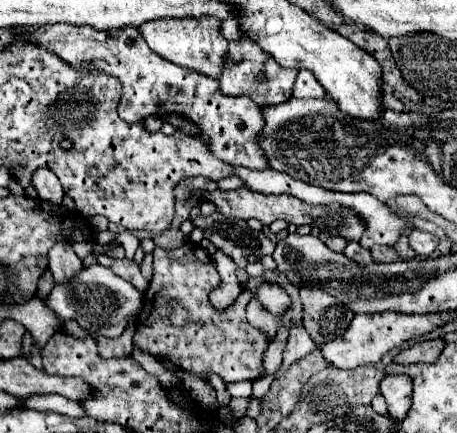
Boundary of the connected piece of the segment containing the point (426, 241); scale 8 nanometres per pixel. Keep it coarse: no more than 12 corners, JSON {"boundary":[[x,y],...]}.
{"boundary":[[412,229],[410,247],[428,257],[436,247],[436,235]]}

